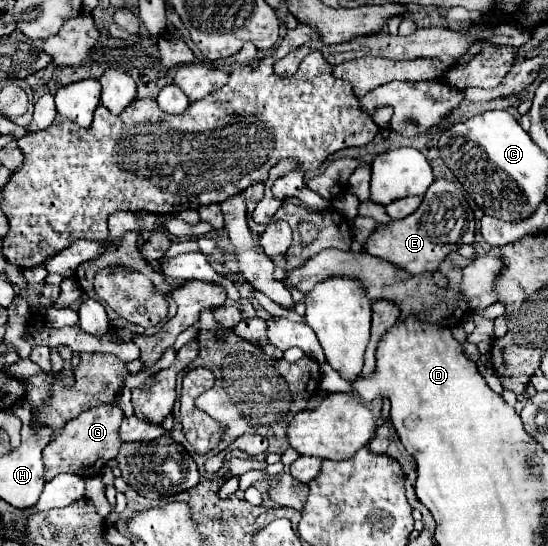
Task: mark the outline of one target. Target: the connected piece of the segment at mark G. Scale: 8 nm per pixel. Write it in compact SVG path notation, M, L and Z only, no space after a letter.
M101 404L83 412L79 418L67 422L59 434L51 438L51 442L43 448L43 464L45 464L45 480L55 478L61 472L79 474L83 478L97 476L107 460L115 458L115 450L119 450L119 426L123 420L121 408L113 404Z

